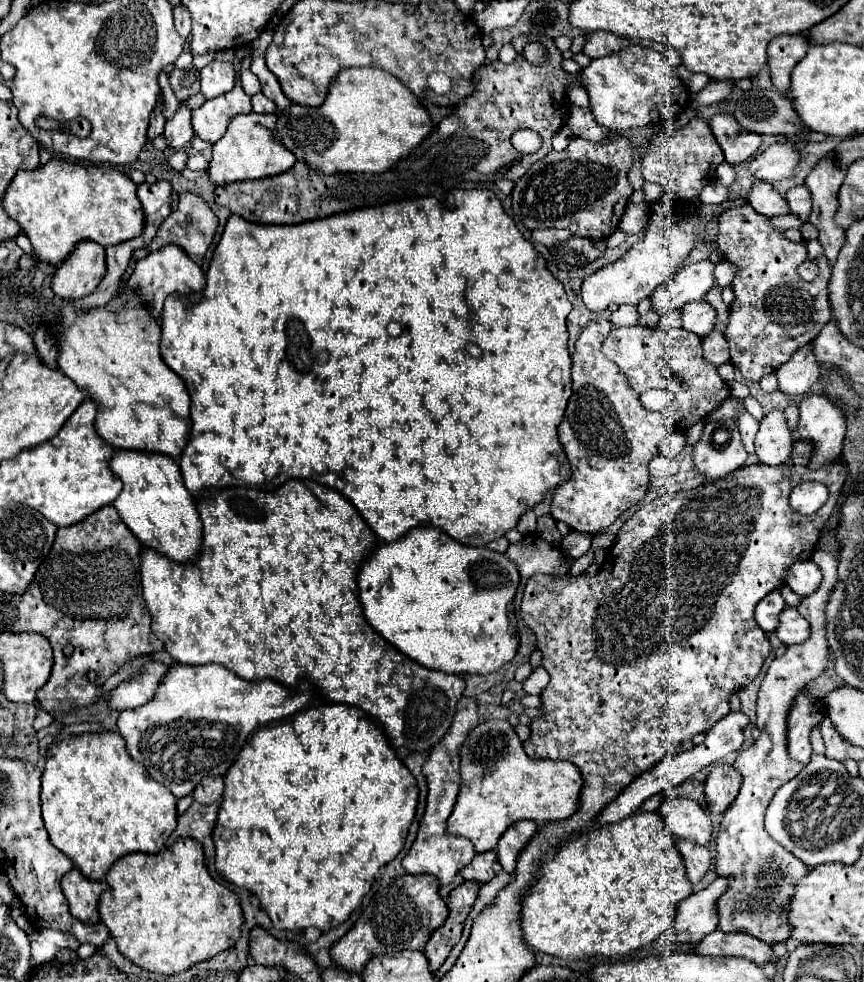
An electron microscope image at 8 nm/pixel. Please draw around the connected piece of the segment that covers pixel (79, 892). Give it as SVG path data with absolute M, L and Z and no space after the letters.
M76 868L64 874L62 878L62 892L68 900L70 912L74 918L82 920L84 924L98 924L98 898L104 892L102 882L86 880Z

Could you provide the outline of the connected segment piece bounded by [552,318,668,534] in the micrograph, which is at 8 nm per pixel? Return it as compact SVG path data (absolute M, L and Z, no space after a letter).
M596 318L588 322L578 340L576 350L572 354L572 396L568 400L568 408L562 424L558 426L558 438L564 446L564 452L572 466L570 482L558 486L552 498L552 516L558 522L568 524L576 532L598 534L608 530L614 520L624 514L628 508L636 506L648 490L648 462L658 456L658 444L666 436L668 428L660 416L660 412L650 412L642 406L638 394L628 386L628 380L620 374L620 368L602 354L602 342L610 334L612 324L606 318Z

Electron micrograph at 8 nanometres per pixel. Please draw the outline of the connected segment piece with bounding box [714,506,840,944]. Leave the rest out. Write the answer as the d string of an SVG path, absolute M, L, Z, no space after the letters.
M840 506L834 508L834 512L830 514L828 522L826 522L826 528L822 532L822 538L812 554L812 560L822 568L822 574L824 574L824 580L820 584L820 588L810 594L808 598L802 598L802 604L798 606L798 612L808 618L810 626L812 626L812 634L806 642L802 644L794 644L794 646L788 646L788 650L784 652L784 656L780 658L774 658L768 666L768 672L766 672L766 678L762 680L762 686L760 686L760 692L758 692L758 710L756 710L756 726L760 730L760 738L746 750L742 750L734 762L734 768L742 774L742 788L740 788L740 794L736 796L734 804L724 812L724 820L720 824L720 830L718 830L718 836L716 836L716 862L714 862L714 868L716 868L716 874L718 876L724 876L724 878L732 878L728 890L718 898L716 902L716 908L718 908L718 930L722 932L744 932L744 934L750 934L758 940L764 940L768 944L774 944L774 942L786 942L790 936L792 936L792 926L788 926L788 906L790 906L790 900L792 900L792 894L796 892L796 882L810 872L810 868L800 862L792 852L784 850L784 846L780 846L778 842L772 842L772 838L768 836L766 828L764 828L764 814L766 814L766 808L774 796L774 792L786 784L788 780L796 778L796 774L802 772L804 764L796 762L790 758L788 754L788 740L786 740L786 718L788 718L788 712L792 708L792 702L796 698L796 694L812 680L816 680L826 664L828 664L828 640L826 640L826 626L828 626L828 620L826 620L826 604L828 604L828 598L832 594L832 590L836 588L836 582L838 582L838 556L830 554L826 548L824 548L824 542L826 542L826 536L832 536L836 540L836 544L840 546L840 536L836 534L840 526Z

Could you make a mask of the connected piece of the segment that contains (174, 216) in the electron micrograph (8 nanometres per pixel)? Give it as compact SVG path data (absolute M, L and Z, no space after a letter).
M186 192L186 194L180 194L180 198L178 198L178 208L162 222L162 226L158 228L158 232L156 232L154 240L150 242L148 250L150 250L150 252L156 252L156 250L160 250L162 246L176 244L176 246L180 246L196 264L202 264L206 250L208 250L208 246L210 246L212 240L214 240L216 228L218 228L218 218L216 218L216 214L210 210L210 206L206 204L206 200L202 200L202 198L196 196L196 194Z

